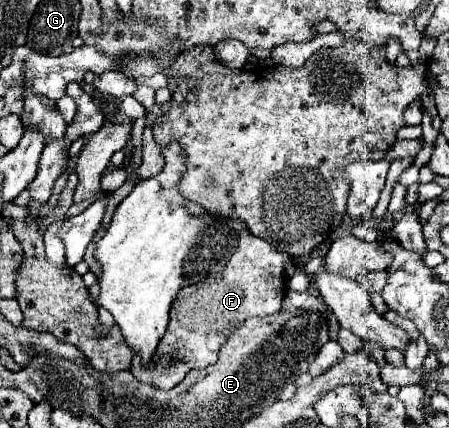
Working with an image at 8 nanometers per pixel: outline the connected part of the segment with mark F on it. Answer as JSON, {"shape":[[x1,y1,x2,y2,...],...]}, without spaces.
{"shape":[[241,233,239,235,239,249,235,251,235,255,227,261,227,265,223,267,223,271,219,275,209,275,207,279,203,279,199,285,191,285,185,287,175,303,171,305,171,321,167,327,165,337,159,341,155,355,149,359,149,363,143,364,141,357,134,355,131,365,131,373,135,375,137,381,157,387,157,389,171,389,175,385,179,385,183,381,183,377,191,371,191,369,203,369,211,363,215,363,219,359,219,349,223,347,223,343,227,341,227,337,241,327,241,323,245,323,245,319,249,317,267,317,271,313,277,313,281,309,283,303,283,295,285,295,285,263,289,261,289,257,285,253,275,251,269,243,265,243,263,239,251,235,251,233]]}

